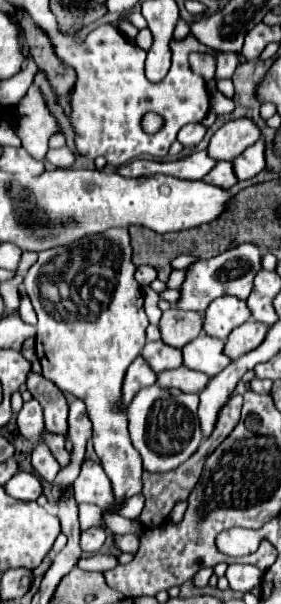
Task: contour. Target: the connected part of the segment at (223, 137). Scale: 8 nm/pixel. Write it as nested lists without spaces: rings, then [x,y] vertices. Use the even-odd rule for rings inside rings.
[[[239,118],[223,124],[209,142],[209,156],[215,160],[233,160],[245,148],[253,146],[261,136],[259,126],[249,118]]]

